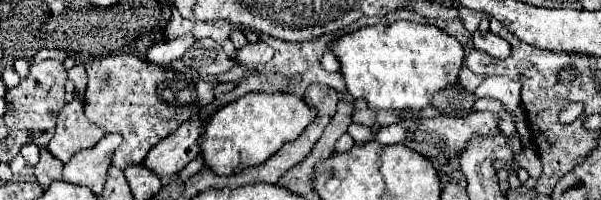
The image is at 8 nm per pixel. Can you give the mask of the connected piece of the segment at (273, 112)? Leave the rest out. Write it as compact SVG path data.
M251 92L235 102L229 102L213 112L207 130L201 136L201 154L205 164L217 174L239 174L245 168L257 166L277 154L285 144L297 140L303 130L315 120L317 108L309 106L303 98L287 92Z

